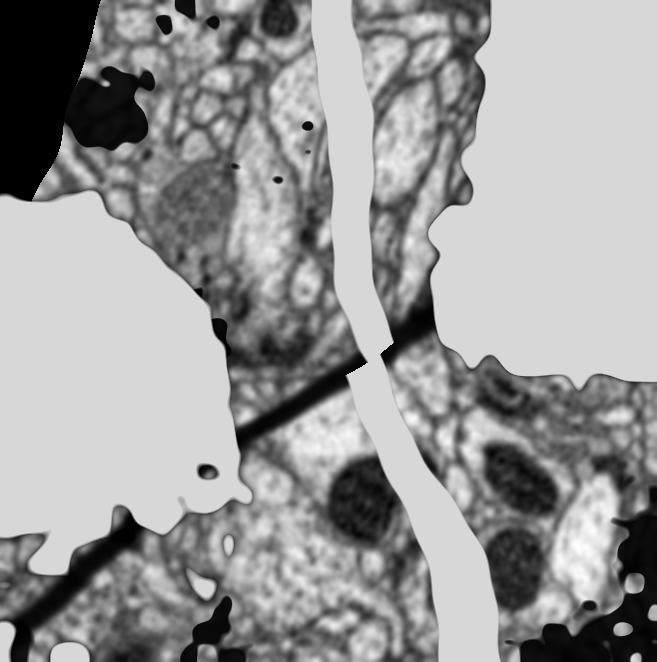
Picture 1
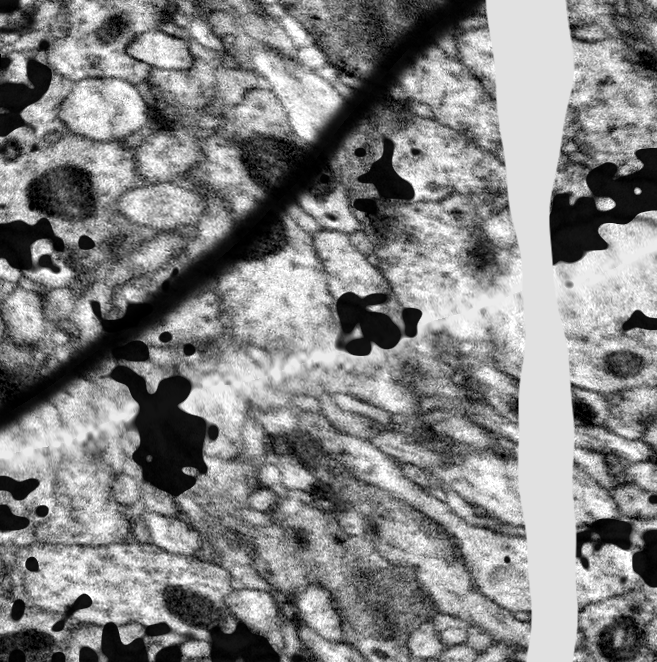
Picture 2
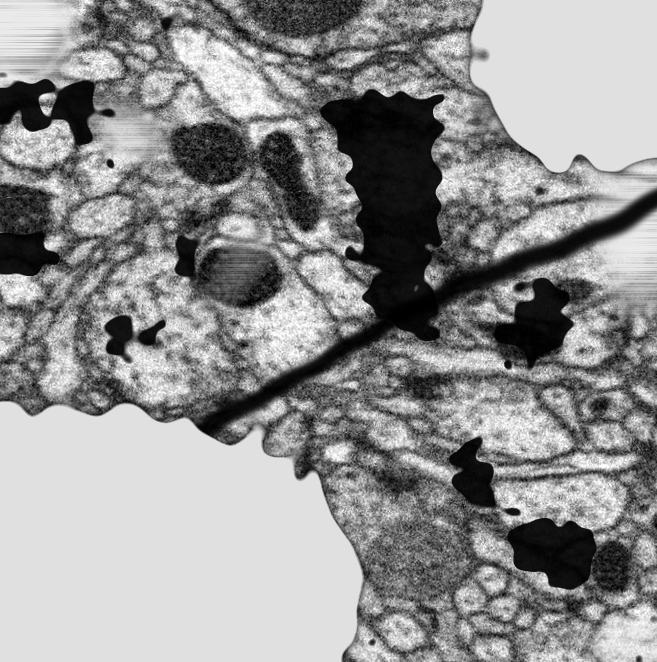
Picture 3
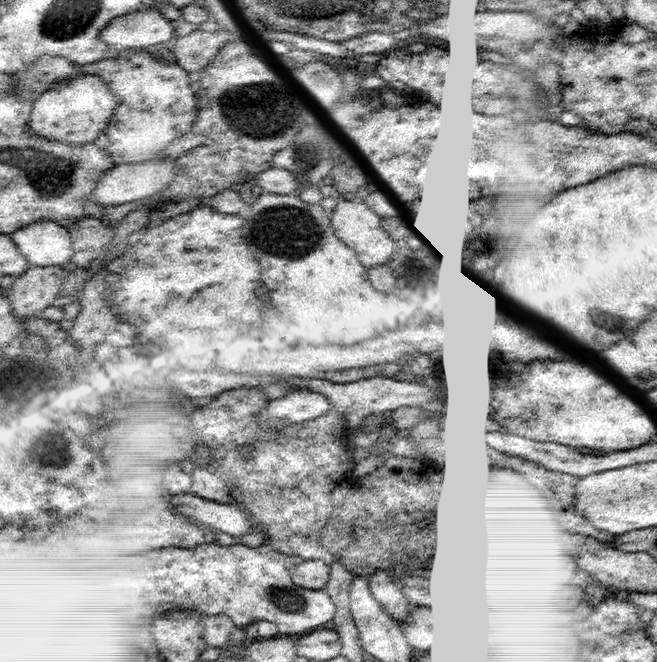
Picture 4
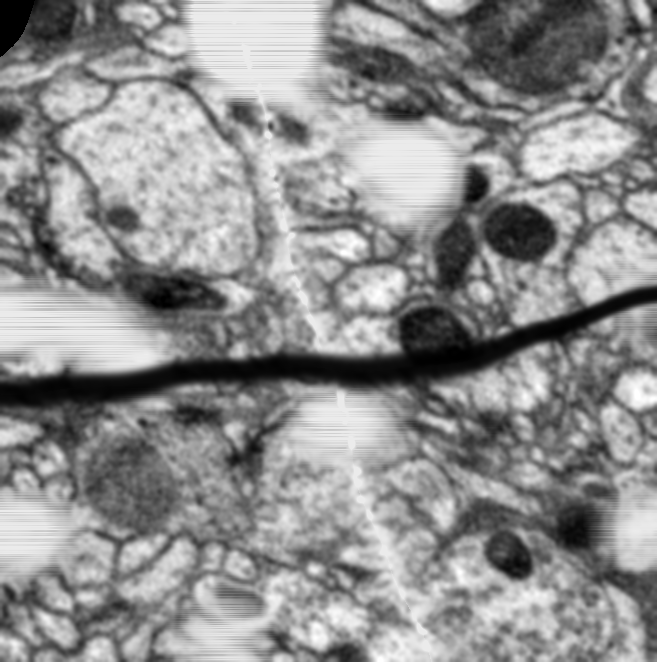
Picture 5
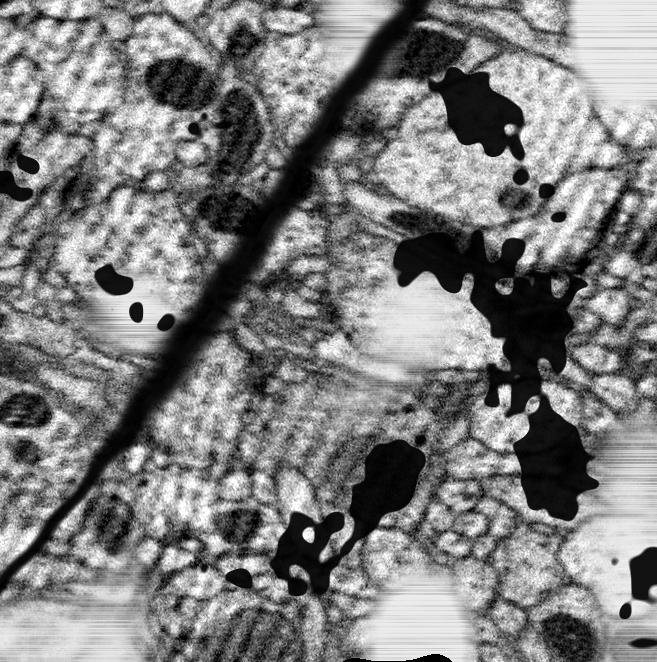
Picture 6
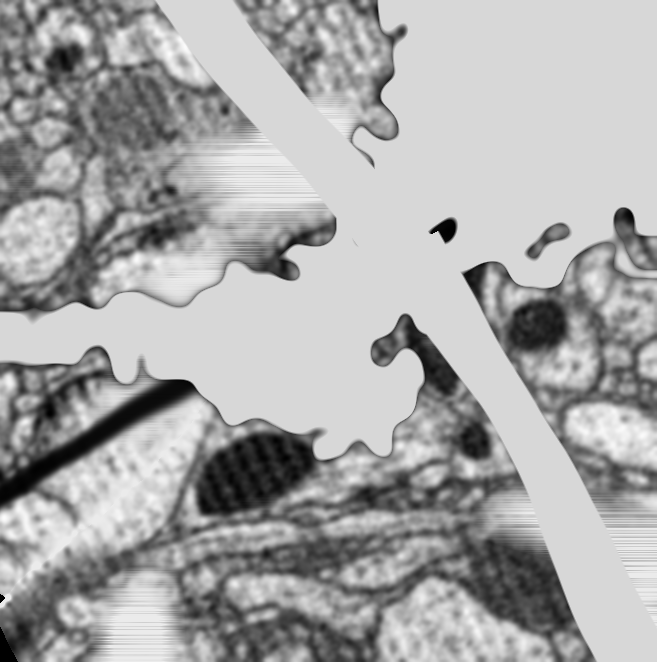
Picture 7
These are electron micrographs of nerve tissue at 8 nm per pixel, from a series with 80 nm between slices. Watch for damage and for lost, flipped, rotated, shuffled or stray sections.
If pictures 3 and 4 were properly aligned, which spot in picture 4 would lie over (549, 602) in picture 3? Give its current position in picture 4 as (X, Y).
(609, 588)

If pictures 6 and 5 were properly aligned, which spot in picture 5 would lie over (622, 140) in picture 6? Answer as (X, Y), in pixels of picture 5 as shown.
(57, 119)

